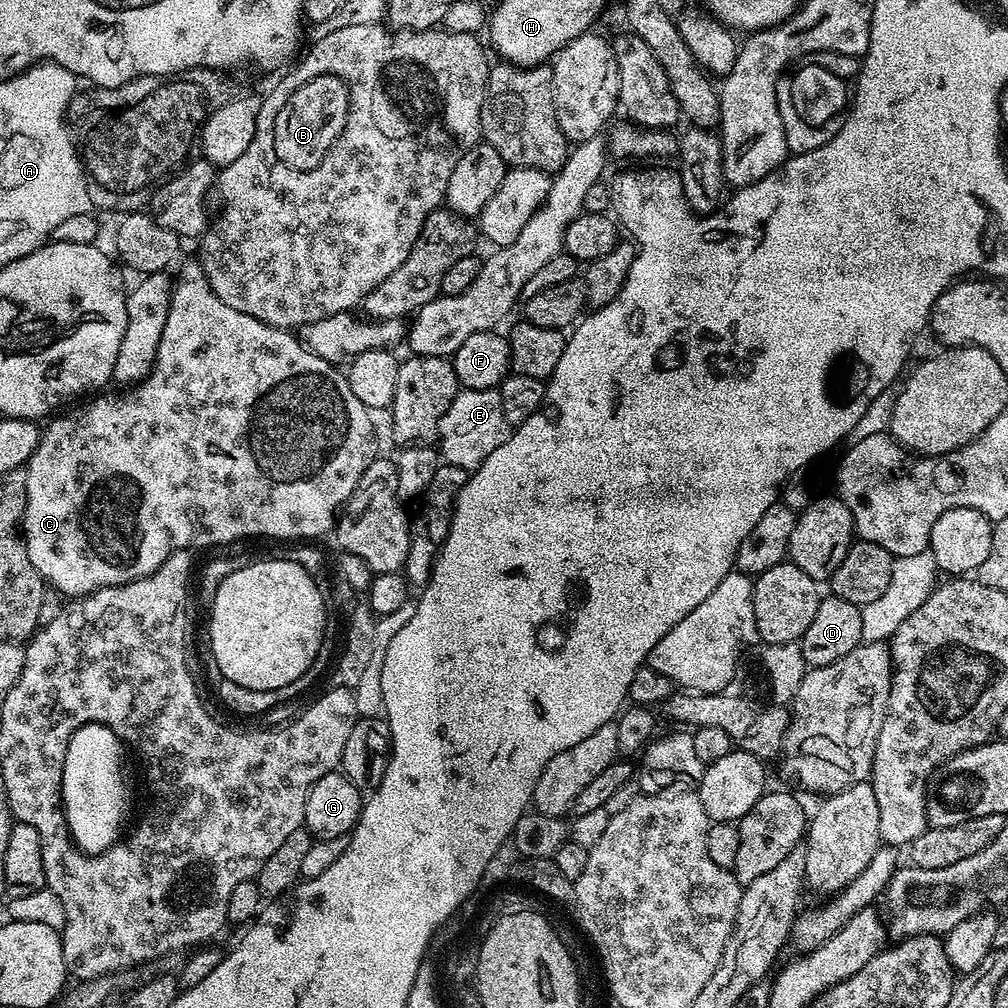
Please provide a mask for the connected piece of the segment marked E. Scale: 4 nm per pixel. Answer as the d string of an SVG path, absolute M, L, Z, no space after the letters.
M465 388L457 392L454 402L442 414L438 433L438 451L443 463L462 466L474 470L510 435L510 425L506 422L506 414L502 414L502 398L494 388L486 390L470 390Z

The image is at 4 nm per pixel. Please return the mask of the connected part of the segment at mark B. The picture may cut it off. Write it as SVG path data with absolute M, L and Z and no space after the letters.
M319 75L304 83L287 99L274 122L274 143L278 160L291 169L305 172L321 164L349 112L349 90L336 75Z

